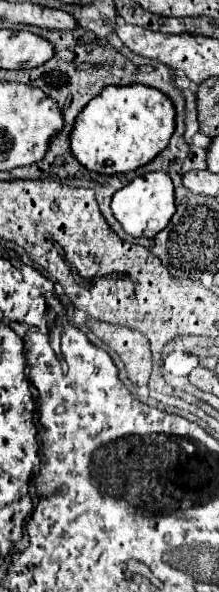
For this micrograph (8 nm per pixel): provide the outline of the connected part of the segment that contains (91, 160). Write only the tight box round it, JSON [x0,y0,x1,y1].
[71,87,175,175]

